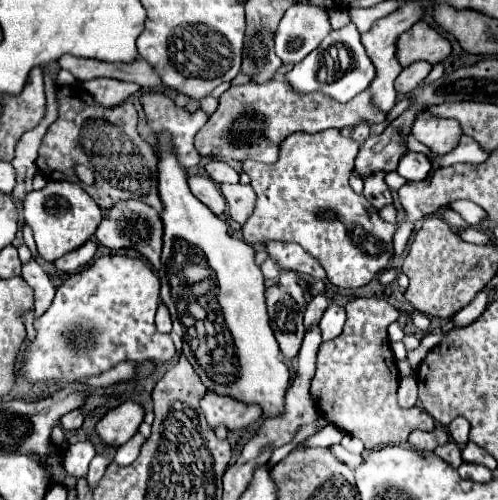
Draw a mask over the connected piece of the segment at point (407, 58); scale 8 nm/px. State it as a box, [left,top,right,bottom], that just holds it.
[398,22,452,66]

